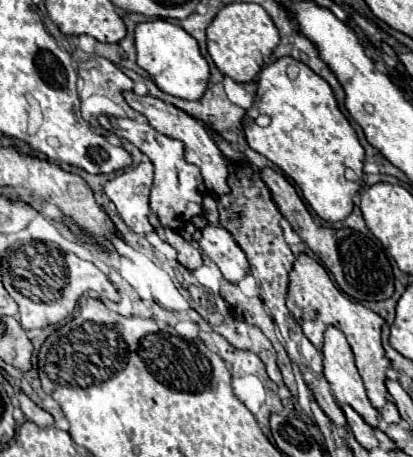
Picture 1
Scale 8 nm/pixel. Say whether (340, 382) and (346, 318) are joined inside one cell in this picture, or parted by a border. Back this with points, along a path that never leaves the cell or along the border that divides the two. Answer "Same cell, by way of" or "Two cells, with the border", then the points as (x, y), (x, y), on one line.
Two cells, with the border (322, 351), (325, 332), (329, 329), (329, 326), (334, 326), (345, 334), (353, 351), (357, 370), (367, 389), (367, 396), (371, 404), (380, 411)

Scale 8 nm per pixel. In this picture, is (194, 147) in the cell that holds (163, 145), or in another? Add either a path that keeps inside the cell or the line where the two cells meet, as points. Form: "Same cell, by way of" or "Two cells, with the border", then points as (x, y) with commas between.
Two cells, with the border (149, 123), (159, 134), (164, 134), (169, 136), (169, 138), (176, 138), (184, 144), (184, 160), (199, 167), (208, 193)

